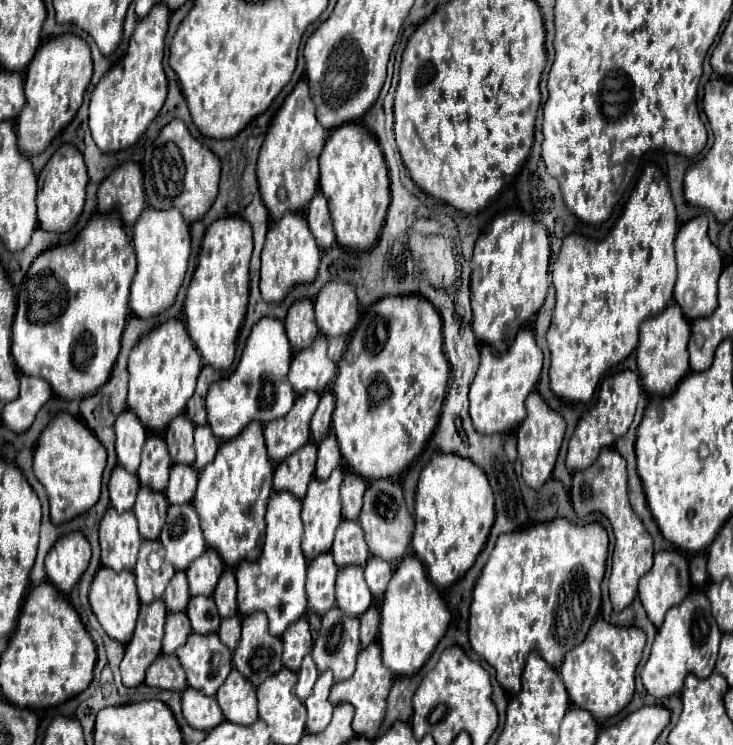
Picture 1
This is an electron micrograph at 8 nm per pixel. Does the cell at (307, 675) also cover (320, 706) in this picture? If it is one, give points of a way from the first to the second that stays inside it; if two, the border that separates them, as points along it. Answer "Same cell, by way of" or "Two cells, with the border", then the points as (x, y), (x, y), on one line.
Two cells, with the border (304, 702), (312, 694), (314, 685), (318, 680), (319, 674)

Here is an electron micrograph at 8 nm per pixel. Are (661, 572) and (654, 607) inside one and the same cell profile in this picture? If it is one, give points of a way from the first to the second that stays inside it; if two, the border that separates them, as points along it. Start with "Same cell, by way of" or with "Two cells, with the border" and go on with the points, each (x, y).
Same cell, by way of (657, 579), (652, 600)

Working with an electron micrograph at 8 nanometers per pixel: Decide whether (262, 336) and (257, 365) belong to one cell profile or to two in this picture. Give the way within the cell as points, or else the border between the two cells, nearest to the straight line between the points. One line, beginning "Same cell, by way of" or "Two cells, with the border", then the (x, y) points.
Same cell, by way of (259, 351)

